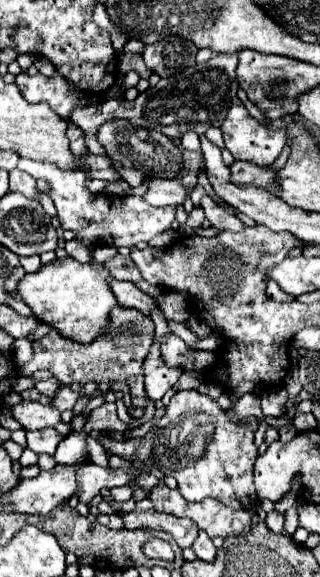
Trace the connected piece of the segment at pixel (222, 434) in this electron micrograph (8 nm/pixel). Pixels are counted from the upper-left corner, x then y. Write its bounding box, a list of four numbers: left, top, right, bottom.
[98,390,258,510]

